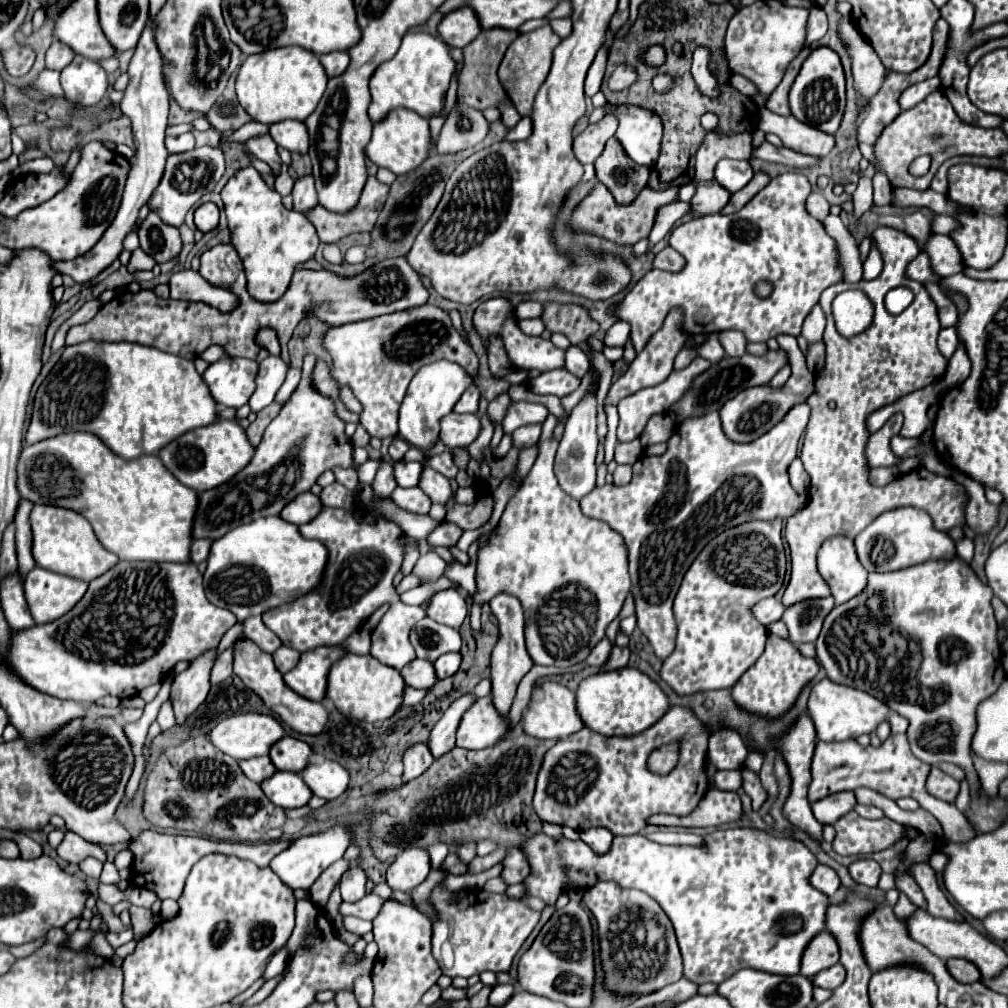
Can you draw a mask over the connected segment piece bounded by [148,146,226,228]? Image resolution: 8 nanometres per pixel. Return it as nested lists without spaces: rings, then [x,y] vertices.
[[[202,146],[202,148],[194,148],[190,152],[184,154],[172,154],[168,156],[166,162],[166,172],[160,180],[160,186],[156,188],[156,192],[152,194],[148,206],[150,210],[158,212],[158,216],[162,220],[166,220],[166,224],[180,228],[184,224],[184,216],[186,212],[208,192],[214,190],[216,182],[222,178],[224,174],[224,154],[220,148],[210,148],[210,146]]]

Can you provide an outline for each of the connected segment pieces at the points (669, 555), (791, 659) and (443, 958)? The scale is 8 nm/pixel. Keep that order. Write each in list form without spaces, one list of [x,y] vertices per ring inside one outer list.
[[[794,406],[780,424],[770,432],[748,444],[736,444],[726,438],[720,428],[718,412],[706,414],[702,418],[690,418],[680,424],[674,436],[668,440],[668,450],[662,456],[641,456],[633,465],[633,476],[626,486],[606,484],[604,488],[594,488],[582,502],[580,508],[586,516],[602,520],[616,528],[624,538],[628,548],[628,572],[632,578],[632,594],[636,600],[638,628],[650,640],[658,658],[672,654],[676,644],[676,620],[672,612],[674,596],[680,588],[682,576],[702,552],[702,548],[720,532],[738,526],[748,520],[774,520],[790,518],[804,504],[806,498],[798,496],[788,482],[788,466],[792,464],[802,432],[806,430],[810,418],[808,406]]]
[[[769,634],[764,654],[748,668],[738,680],[736,686],[732,686],[732,698],[738,706],[746,708],[748,712],[764,714],[768,718],[784,714],[798,698],[804,684],[808,684],[818,672],[818,662],[814,658],[804,658],[798,649],[789,641]]]
[[[438,882],[428,902],[436,910],[436,916],[432,918],[432,952],[442,974],[450,978],[470,978],[484,970],[508,972],[520,946],[540,920],[540,912],[534,912],[526,902],[480,888],[468,890],[462,898],[456,898],[454,892],[446,890],[444,884]]]

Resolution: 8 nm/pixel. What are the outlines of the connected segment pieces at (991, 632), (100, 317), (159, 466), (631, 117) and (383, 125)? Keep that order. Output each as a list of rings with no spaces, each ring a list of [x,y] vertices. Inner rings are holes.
[[[954,556],[950,560],[926,560],[922,564],[916,564],[912,568],[902,568],[902,570],[894,570],[894,572],[886,572],[886,574],[868,574],[868,584],[864,588],[862,594],[850,598],[846,604],[840,604],[840,606],[834,606],[830,610],[830,614],[826,616],[824,620],[824,626],[822,626],[822,632],[816,640],[816,656],[818,656],[818,662],[824,666],[826,674],[830,680],[838,682],[838,684],[844,684],[844,686],[852,686],[852,688],[858,688],[862,692],[868,692],[872,694],[874,698],[882,700],[890,710],[898,712],[900,716],[908,718],[910,720],[910,728],[908,728],[908,740],[910,740],[910,748],[912,748],[912,754],[926,762],[926,764],[940,764],[940,762],[952,762],[952,764],[958,764],[966,770],[966,776],[968,776],[968,782],[972,782],[976,770],[972,766],[972,758],[970,758],[970,744],[972,744],[972,736],[976,732],[976,706],[986,700],[988,696],[992,696],[996,690],[998,690],[998,684],[1004,682],[1006,674],[1002,670],[1002,664],[1000,664],[1000,644],[998,644],[998,638],[996,638],[996,632],[998,632],[998,622],[994,618],[994,610],[992,610],[992,588],[982,584],[980,578],[976,576],[976,572],[970,568],[970,564],[966,564],[960,556]]]
[[[218,244],[206,250],[200,256],[200,272],[204,278],[220,288],[234,292],[240,298],[240,306],[228,314],[204,304],[204,302],[180,302],[180,300],[162,300],[152,290],[140,290],[138,294],[124,292],[116,294],[106,302],[98,314],[80,326],[70,328],[66,336],[66,346],[80,344],[84,340],[96,342],[136,342],[144,346],[154,346],[162,352],[176,354],[188,360],[194,360],[210,346],[222,346],[230,358],[248,358],[256,360],[260,346],[256,344],[256,332],[260,328],[274,328],[282,346],[290,340],[296,324],[316,312],[322,322],[330,326],[340,326],[348,322],[360,322],[376,318],[382,314],[392,314],[398,310],[416,308],[428,302],[428,290],[422,286],[420,276],[404,258],[382,260],[376,266],[354,278],[340,278],[328,270],[298,270],[292,276],[292,282],[284,296],[272,304],[254,300],[246,290],[246,276],[242,260],[230,244]]]
[[[66,432],[66,434],[58,434],[54,438],[36,442],[32,446],[24,446],[22,448],[22,456],[18,458],[18,492],[24,500],[30,500],[34,504],[52,504],[52,506],[62,506],[62,508],[70,508],[78,514],[82,514],[94,528],[96,538],[102,542],[102,546],[106,550],[110,550],[112,554],[116,554],[120,560],[150,560],[150,562],[188,562],[190,560],[190,544],[192,544],[192,520],[194,520],[194,510],[198,506],[198,494],[190,488],[186,488],[184,484],[178,484],[178,480],[174,480],[174,476],[170,472],[166,472],[164,464],[160,462],[158,456],[138,456],[134,460],[124,460],[120,456],[116,456],[98,436],[94,434],[86,434],[86,432]]]
[[[606,106],[606,112],[616,114],[618,130],[616,138],[620,140],[624,152],[640,166],[654,166],[660,154],[662,140],[662,122],[660,118],[640,106]]]
[[[406,108],[390,110],[382,122],[372,122],[372,138],[366,144],[364,154],[378,168],[388,168],[396,176],[418,168],[430,154],[428,118],[422,118],[422,116],[414,114],[414,110],[406,110]]]

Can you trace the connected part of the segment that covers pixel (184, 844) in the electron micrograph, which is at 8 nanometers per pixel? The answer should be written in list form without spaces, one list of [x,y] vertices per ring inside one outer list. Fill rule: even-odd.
[[[144,830],[130,846],[134,854],[134,864],[132,864],[132,874],[130,880],[138,884],[140,888],[148,888],[158,894],[158,898],[174,898],[178,900],[184,888],[184,882],[190,874],[190,868],[206,854],[220,852],[220,854],[232,854],[238,858],[252,860],[256,866],[268,866],[270,860],[286,850],[292,842],[290,840],[276,840],[276,842],[258,842],[258,844],[230,844],[230,842],[212,842],[206,838],[196,838],[196,836],[174,836],[174,834],[164,834],[158,830]]]

